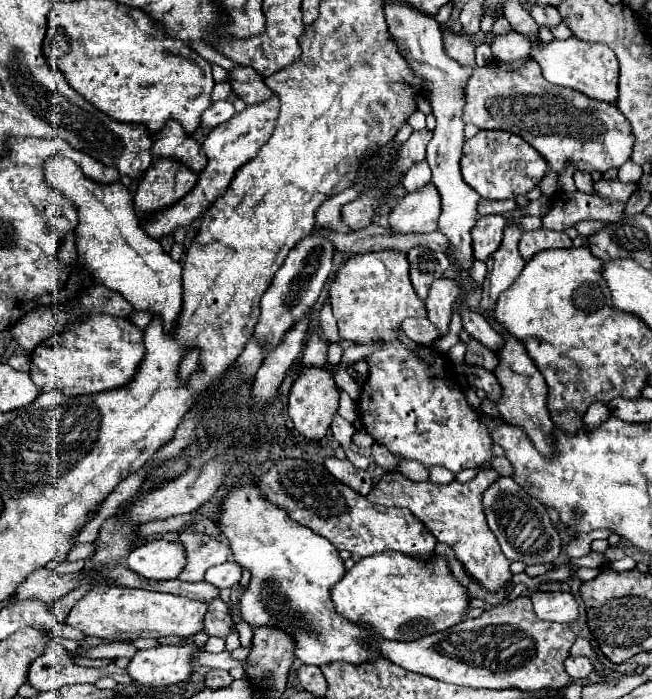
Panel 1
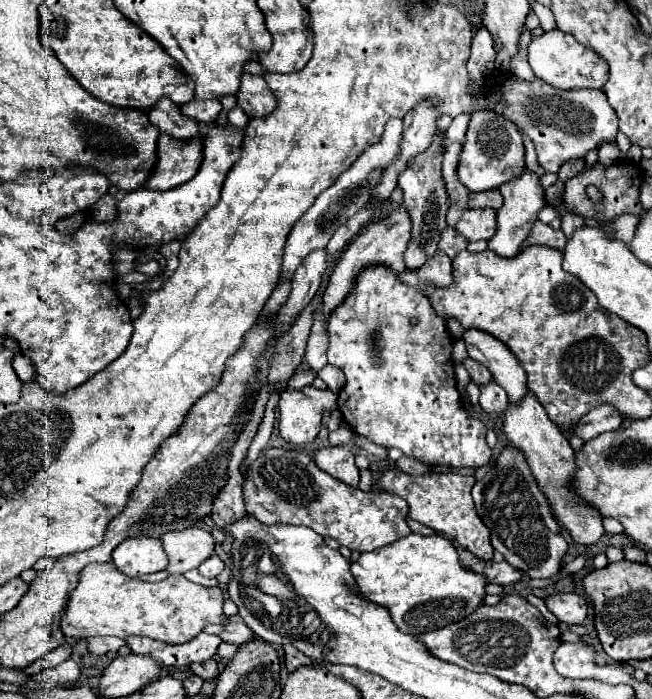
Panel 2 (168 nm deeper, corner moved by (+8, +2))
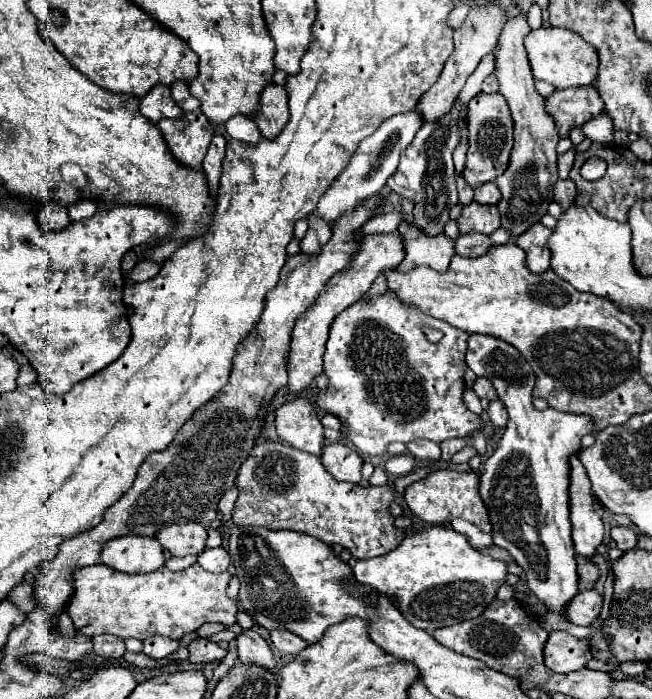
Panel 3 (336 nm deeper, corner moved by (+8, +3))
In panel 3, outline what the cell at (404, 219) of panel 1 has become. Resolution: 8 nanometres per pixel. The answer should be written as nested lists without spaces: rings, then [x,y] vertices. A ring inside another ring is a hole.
[[[398,232],[392,234],[370,234],[364,236],[360,242],[358,254],[352,258],[352,264],[348,264],[342,272],[334,274],[326,288],[320,292],[318,300],[306,310],[292,332],[292,344],[290,344],[290,358],[288,358],[288,390],[292,394],[298,394],[306,390],[316,376],[322,374],[322,356],[326,352],[326,340],[328,340],[328,330],[334,318],[352,306],[374,282],[374,278],[384,272],[384,268],[396,268],[402,262],[402,240],[398,240]]]

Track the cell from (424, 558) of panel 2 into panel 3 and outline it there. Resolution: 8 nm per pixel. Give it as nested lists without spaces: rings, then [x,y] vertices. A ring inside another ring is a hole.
[[[448,526],[418,530],[414,536],[406,536],[396,550],[358,560],[352,572],[358,582],[366,582],[378,592],[394,596],[402,616],[426,632],[478,618],[496,598],[498,588],[508,576],[504,560],[472,548],[466,536]]]

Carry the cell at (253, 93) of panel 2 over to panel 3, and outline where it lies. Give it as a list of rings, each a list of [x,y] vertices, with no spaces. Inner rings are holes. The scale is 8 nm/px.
[[[270,84],[262,92],[262,108],[252,116],[266,140],[274,140],[288,122],[288,94],[282,86]]]

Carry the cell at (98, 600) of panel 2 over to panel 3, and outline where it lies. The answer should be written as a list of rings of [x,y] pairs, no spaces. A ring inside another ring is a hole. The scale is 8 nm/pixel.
[[[94,564],[74,572],[74,594],[68,602],[68,614],[78,632],[86,636],[114,634],[120,638],[146,640],[148,636],[168,636],[178,640],[206,622],[236,624],[238,604],[226,596],[230,572],[212,574],[200,564],[172,572],[166,566],[148,574],[124,574]]]

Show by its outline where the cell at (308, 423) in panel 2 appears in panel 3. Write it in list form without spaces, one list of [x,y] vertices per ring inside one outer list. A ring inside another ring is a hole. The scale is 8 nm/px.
[[[304,398],[286,402],[276,410],[276,432],[282,442],[298,450],[314,456],[322,454],[324,426],[320,424],[314,404]]]

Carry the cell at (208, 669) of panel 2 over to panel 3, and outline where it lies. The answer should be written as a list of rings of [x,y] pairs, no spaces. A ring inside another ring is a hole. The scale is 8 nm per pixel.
[[[198,638],[194,640],[190,646],[190,662],[192,664],[212,664],[212,662],[220,662],[226,656],[226,650],[222,650],[218,644],[206,640],[206,638]]]

